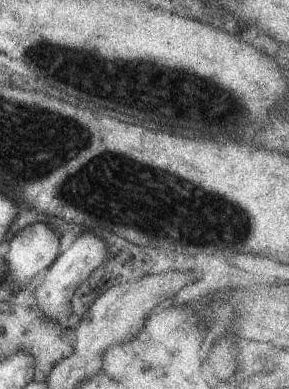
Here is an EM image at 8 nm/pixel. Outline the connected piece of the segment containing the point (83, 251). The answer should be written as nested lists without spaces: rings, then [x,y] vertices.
[[[94,232],[82,234],[74,244],[58,255],[58,258],[50,265],[50,272],[46,274],[44,281],[40,284],[31,297],[31,303],[36,304],[47,317],[54,319],[60,315],[71,314],[72,294],[78,283],[86,280],[99,266],[102,266],[108,256],[108,244],[106,240],[98,238]]]

